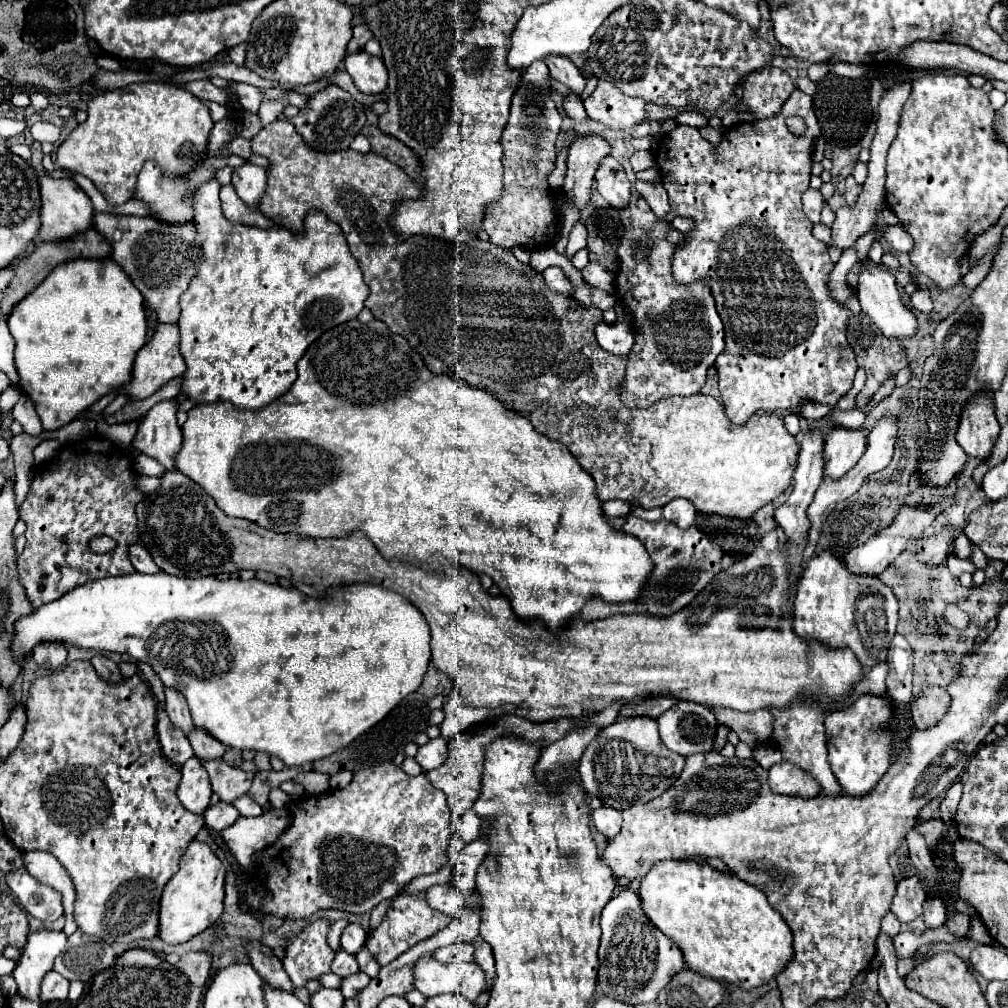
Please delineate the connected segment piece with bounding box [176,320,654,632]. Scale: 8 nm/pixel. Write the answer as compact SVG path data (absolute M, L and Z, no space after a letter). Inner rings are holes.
M348 320L324 332L298 360L298 380L292 384L292 388L260 410L240 410L230 402L192 406L188 410L188 420L182 424L182 434L184 442L176 456L176 470L200 484L216 500L218 508L222 508L222 512L228 516L246 518L266 530L294 532L312 538L346 536L346 532L350 534L352 530L362 530L384 558L392 560L402 556L406 560L408 556L408 562L428 566L430 570L440 570L460 562L460 566L476 574L488 574L522 620L538 618L550 632L558 632L568 624L570 618L578 616L592 594L600 594L610 604L638 598L638 592L642 592L648 574L654 568L640 540L608 526L602 504L594 494L596 484L592 476L580 468L564 444L552 442L536 432L528 418L504 408L504 404L492 398L486 390L470 388L462 380L430 372L424 366L420 354L410 348L402 336L390 332L388 326L380 320L366 324L360 320Z

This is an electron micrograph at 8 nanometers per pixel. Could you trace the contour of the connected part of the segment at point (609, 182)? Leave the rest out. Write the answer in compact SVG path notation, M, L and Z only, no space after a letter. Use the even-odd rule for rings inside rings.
M606 156L600 160L598 170L594 174L596 180L596 188L598 192L606 198L606 202L612 208L624 208L630 202L630 182L624 174L624 168L620 166L620 162L612 156Z

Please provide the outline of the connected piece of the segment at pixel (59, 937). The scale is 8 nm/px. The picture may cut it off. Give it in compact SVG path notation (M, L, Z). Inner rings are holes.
M36 930L28 934L28 942L22 950L22 958L14 970L18 994L38 1000L40 982L46 972L52 970L54 958L64 950L66 934L56 930Z

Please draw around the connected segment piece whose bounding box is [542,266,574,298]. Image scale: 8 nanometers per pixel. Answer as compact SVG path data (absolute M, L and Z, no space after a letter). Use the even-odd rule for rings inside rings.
M550 266L546 272L542 272L542 276L544 276L546 286L548 286L550 290L574 298L574 288L572 288L570 280L566 278L566 274L562 272L562 268L558 268L558 266Z

